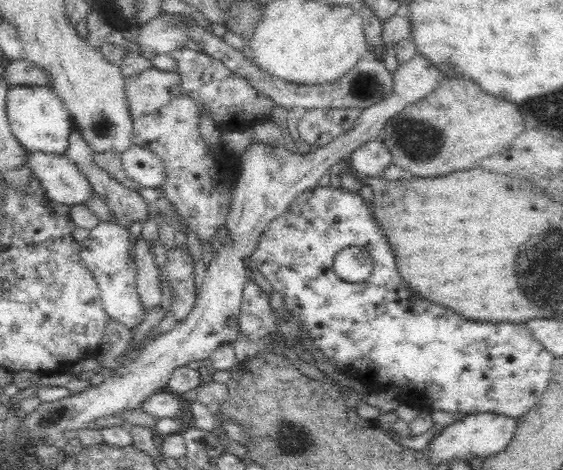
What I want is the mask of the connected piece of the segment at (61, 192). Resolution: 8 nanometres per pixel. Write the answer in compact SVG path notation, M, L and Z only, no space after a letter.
M28 152L25 164L51 201L73 206L83 204L96 194L87 177L65 153Z

